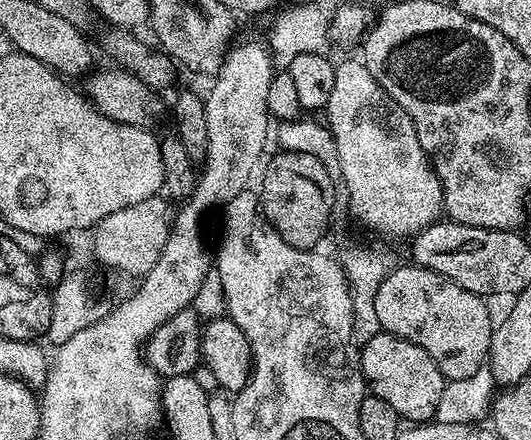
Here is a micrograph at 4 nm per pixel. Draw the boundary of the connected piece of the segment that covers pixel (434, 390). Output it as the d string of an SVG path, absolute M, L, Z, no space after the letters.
M380 332L363 342L359 350L361 371L366 387L379 400L387 400L391 408L402 420L409 424L424 424L434 421L439 400L447 380L435 368L435 360L415 344L403 340L394 334Z

